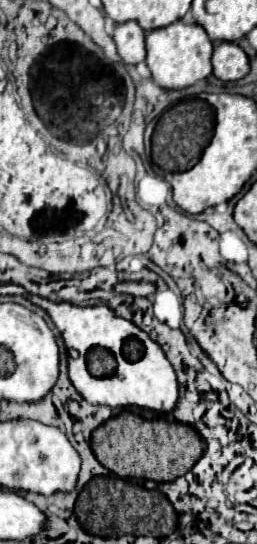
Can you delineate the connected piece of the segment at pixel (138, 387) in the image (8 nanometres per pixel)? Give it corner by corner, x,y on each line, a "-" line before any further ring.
128,323
128,333
124,333
124,345
120,345
120,341
112,341
112,349
116,349
116,353
128,353
128,357
132,357
132,361
128,361
128,357
124,357
124,361
120,361
120,363
116,361
116,373
120,375
118,385
96,385
96,381
92,381
92,377
88,377
88,369
86,369
86,361
84,361
84,349
88,349
88,339
64,339
64,343
68,347
68,353
72,353
72,361
68,361
70,381
88,403
108,405
114,409
138,407
144,411
154,411
158,415
168,415
176,409
178,395
180,395
176,373
174,373
172,365
168,363
168,359
164,357
160,345
154,343
134,323

